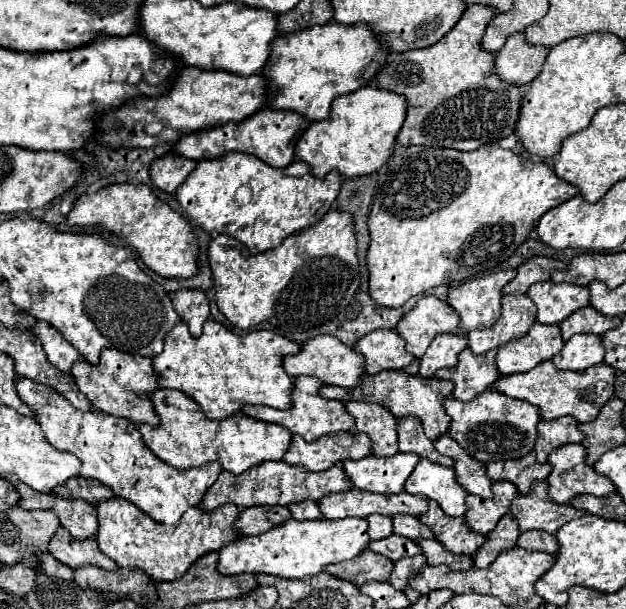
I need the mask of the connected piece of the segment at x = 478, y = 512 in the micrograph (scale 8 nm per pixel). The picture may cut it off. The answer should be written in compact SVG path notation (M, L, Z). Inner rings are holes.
M493 481L493 495L493 499L483 501L477 495L469 495L469 511L465 513L465 521L471 531L481 535L491 533L497 521L511 511L511 501L517 497L517 487L509 481Z

